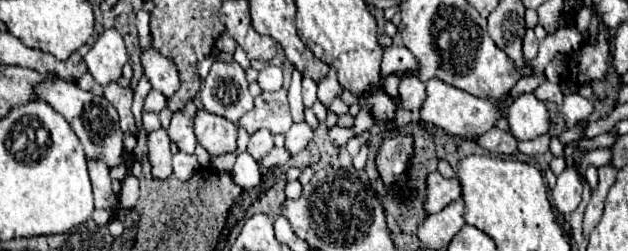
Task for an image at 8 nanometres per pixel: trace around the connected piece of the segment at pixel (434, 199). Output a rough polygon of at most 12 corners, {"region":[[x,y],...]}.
{"region":[[431,172],[425,180],[425,214],[461,198],[459,180]]}

